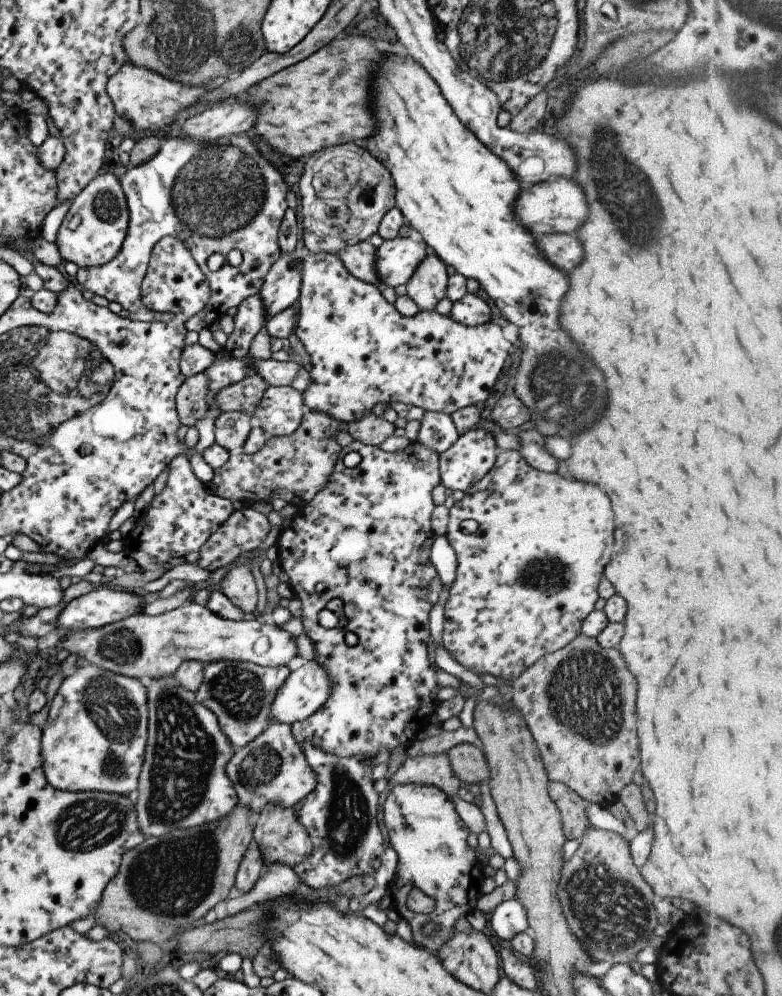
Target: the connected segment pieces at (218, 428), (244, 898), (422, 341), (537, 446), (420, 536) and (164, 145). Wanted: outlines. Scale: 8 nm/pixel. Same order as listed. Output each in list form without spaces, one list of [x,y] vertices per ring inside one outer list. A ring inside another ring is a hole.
[[[220,412],[214,417],[214,442],[230,453],[241,450],[252,430],[249,419],[241,412]]]
[[[280,863],[267,865],[256,884],[247,893],[225,902],[225,917],[238,914],[257,904],[291,895],[300,884],[300,879],[291,867]]]
[[[309,253],[307,256],[303,256],[300,264],[302,269],[301,287],[299,297],[296,301],[298,309],[293,333],[297,335],[297,338],[301,341],[305,352],[309,355],[309,362],[311,364],[311,370],[308,372],[311,383],[309,383],[307,389],[301,393],[302,402],[307,406],[309,411],[324,413],[341,423],[349,423],[350,421],[360,420],[365,414],[371,413],[372,407],[377,404],[377,402],[388,406],[389,402],[397,401],[407,405],[409,408],[419,407],[423,409],[423,411],[432,411],[445,415],[455,413],[455,410],[467,407],[468,405],[479,407],[487,406],[490,400],[491,387],[495,384],[495,379],[499,376],[501,368],[503,368],[505,358],[510,357],[511,350],[513,350],[513,344],[511,344],[509,340],[505,340],[503,330],[500,326],[492,325],[488,322],[483,325],[478,325],[477,327],[467,327],[454,322],[450,317],[439,315],[434,311],[418,311],[410,317],[401,316],[401,314],[398,314],[397,310],[395,310],[394,304],[389,304],[389,302],[383,298],[377,287],[367,282],[362,282],[349,274],[343,267],[342,261],[338,258],[337,254]]]
[[[535,429],[519,432],[515,436],[520,444],[518,452],[528,466],[545,473],[557,471],[558,460],[545,450],[544,438]]]
[[[356,439],[349,442],[345,448],[340,448],[337,454],[337,462],[333,468],[332,474],[328,477],[327,485],[309,502],[305,503],[297,514],[291,517],[289,526],[280,530],[275,547],[280,567],[287,574],[289,580],[287,586],[292,591],[293,598],[301,602],[301,622],[303,623],[303,633],[309,637],[315,647],[314,662],[323,667],[333,686],[330,696],[314,714],[311,714],[303,721],[295,722],[289,726],[293,739],[301,744],[303,741],[310,741],[312,746],[318,747],[324,752],[338,755],[339,757],[349,757],[350,755],[375,756],[379,751],[386,749],[391,752],[395,748],[409,747],[416,739],[417,734],[429,726],[430,718],[437,710],[439,702],[436,700],[435,693],[439,686],[436,684],[436,676],[433,667],[427,659],[426,642],[430,636],[428,632],[428,612],[430,608],[437,603],[442,584],[437,572],[433,569],[429,561],[429,550],[434,540],[434,534],[430,528],[430,517],[434,505],[431,500],[431,491],[440,484],[438,478],[438,453],[420,445],[419,442],[409,442],[405,449],[389,453],[375,447],[374,445],[363,445]],[[348,451],[356,451],[361,457],[361,461],[355,468],[345,468],[342,457]],[[338,598],[343,603],[353,603],[356,608],[356,614],[349,621],[342,621],[335,628],[325,630],[317,622],[317,614],[329,602],[329,600]],[[345,632],[352,632],[357,637],[355,646],[347,646],[344,642]]]
[[[240,133],[237,135],[232,135],[231,137],[223,137],[215,141],[195,141],[194,139],[189,139],[188,137],[183,137],[182,134],[177,136],[177,138],[170,138],[166,136],[160,140],[160,146],[157,150],[157,153],[150,157],[149,160],[139,164],[138,166],[127,168],[127,172],[123,174],[118,179],[120,188],[122,189],[122,194],[124,195],[124,200],[126,201],[126,206],[128,209],[128,231],[121,244],[120,250],[115,254],[115,257],[112,260],[109,260],[106,264],[103,265],[94,265],[87,267],[79,267],[77,274],[73,278],[76,281],[76,284],[83,286],[85,290],[91,291],[94,295],[105,298],[108,302],[116,302],[121,305],[129,313],[129,318],[133,321],[140,322],[156,322],[160,321],[163,323],[169,322],[174,318],[172,313],[157,313],[146,310],[140,302],[140,283],[142,282],[143,276],[146,274],[146,269],[148,266],[148,259],[151,253],[151,248],[164,237],[174,237],[176,240],[179,240],[183,247],[191,254],[191,257],[198,263],[202,270],[202,274],[207,278],[207,283],[210,289],[210,296],[205,307],[197,312],[191,319],[187,319],[184,323],[185,329],[187,331],[193,331],[199,333],[199,330],[203,328],[208,329],[213,323],[217,323],[223,316],[227,315],[227,310],[229,308],[237,307],[245,298],[251,297],[252,295],[257,295],[262,288],[262,283],[265,277],[265,274],[268,272],[268,269],[273,262],[278,258],[280,254],[279,246],[277,244],[277,231],[279,224],[287,210],[287,202],[285,201],[285,195],[287,194],[289,187],[283,182],[281,174],[273,168],[261,155],[260,151],[255,148],[255,144],[247,137],[245,134]],[[233,249],[239,250],[241,253],[241,263],[238,266],[229,266],[229,264],[223,264],[217,272],[211,272],[207,269],[206,261],[211,254],[219,253],[226,256],[226,254]],[[256,260],[257,263],[252,265],[252,262]]]

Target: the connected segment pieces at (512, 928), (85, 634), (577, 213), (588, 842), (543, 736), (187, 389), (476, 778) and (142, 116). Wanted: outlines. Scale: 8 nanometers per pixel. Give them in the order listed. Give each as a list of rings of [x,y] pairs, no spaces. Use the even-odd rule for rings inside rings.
[[[510,899],[497,904],[490,910],[489,926],[502,940],[509,940],[517,934],[527,932],[528,923],[523,906],[515,900]]]
[[[192,601],[187,604],[187,607],[179,606],[175,610],[158,616],[147,616],[139,612],[139,614],[135,613],[115,623],[107,624],[105,627],[70,631],[57,645],[77,658],[85,658],[91,665],[102,670],[147,681],[172,676],[183,662],[191,660],[203,666],[220,661],[247,662],[261,667],[274,668],[286,666],[289,660],[298,656],[294,639],[289,632],[281,630],[271,621],[261,624],[253,616],[239,621],[223,619],[210,612],[207,607],[198,606]]]
[[[559,177],[553,182],[542,181],[531,187],[521,188],[514,212],[517,212],[521,224],[529,228],[529,232],[539,236],[539,234],[575,232],[587,220],[589,208],[581,186],[573,178]]]
[[[593,827],[585,831],[577,842],[579,846],[573,856],[564,862],[558,881],[556,894],[563,917],[593,962],[609,962],[612,965],[622,963],[628,966],[630,960],[635,960],[637,952],[649,945],[652,931],[658,924],[652,902],[653,892],[631,861],[628,843],[621,835]]]
[[[580,633],[560,650],[544,655],[509,685],[512,689],[509,700],[526,722],[548,781],[562,783],[583,801],[596,803],[600,808],[607,809],[618,799],[620,791],[632,782],[632,774],[639,768],[635,736],[637,682],[625,668],[621,654],[615,647],[602,648],[595,637]]]
[[[202,373],[184,378],[174,399],[180,425],[192,427],[197,420],[207,415],[204,402],[207,388],[207,380]]]
[[[457,744],[445,752],[452,774],[465,785],[488,780],[488,767],[479,748],[471,744]]]
[[[127,62],[107,80],[105,93],[111,100],[115,114],[127,121],[133,130],[155,130],[169,126],[175,121],[175,117],[178,118],[179,113],[194,105],[209,89],[214,89],[218,82],[209,85],[183,85]]]

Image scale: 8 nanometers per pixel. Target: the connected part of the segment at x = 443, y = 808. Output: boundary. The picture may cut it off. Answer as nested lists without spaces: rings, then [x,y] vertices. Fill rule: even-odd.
[[[414,783],[396,785],[391,788],[385,802],[383,802],[383,826],[387,829],[389,844],[397,854],[395,873],[387,885],[387,891],[392,897],[392,909],[398,913],[400,919],[407,921],[415,942],[431,953],[438,952],[438,949],[455,933],[454,922],[459,916],[465,917],[468,912],[476,908],[483,897],[481,884],[484,880],[484,874],[475,850],[466,844],[468,829],[455,813],[449,796],[435,786]],[[411,888],[419,889],[425,896],[433,900],[433,910],[429,914],[416,914],[407,908],[406,898]],[[426,921],[436,924],[439,930],[433,932],[431,936],[421,934],[421,926]]]

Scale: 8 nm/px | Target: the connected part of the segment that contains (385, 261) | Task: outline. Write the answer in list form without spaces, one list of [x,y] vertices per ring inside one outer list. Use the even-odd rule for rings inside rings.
[[[411,238],[385,240],[376,250],[376,277],[383,286],[406,284],[415,268],[426,258],[426,245]]]

